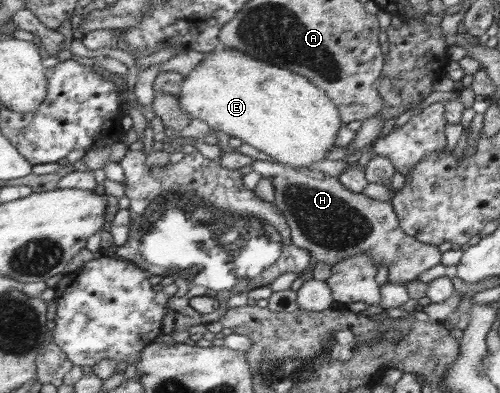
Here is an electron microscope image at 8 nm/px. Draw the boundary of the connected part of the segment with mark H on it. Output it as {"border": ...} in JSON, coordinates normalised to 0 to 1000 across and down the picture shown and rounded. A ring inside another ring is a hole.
{"border":[[[508,407],[504,433],[510,433],[524,450],[542,450],[548,466],[550,494],[548,519],[568,547],[576,578],[582,585],[582,611],[588,626],[612,634],[624,656],[668,677],[682,672],[688,662],[698,662],[716,644],[742,649],[744,664],[752,674],[766,672],[776,682],[776,720],[806,725],[808,718],[832,715],[844,695],[880,672],[884,641],[876,636],[876,623],[840,616],[796,575],[796,552],[784,519],[776,511],[748,509],[712,486],[696,483],[676,450],[652,445],[638,433],[624,433],[612,425],[584,427],[564,415]]]}

